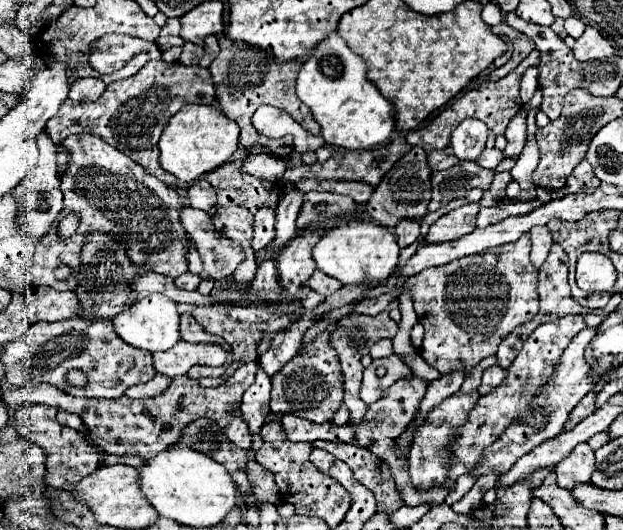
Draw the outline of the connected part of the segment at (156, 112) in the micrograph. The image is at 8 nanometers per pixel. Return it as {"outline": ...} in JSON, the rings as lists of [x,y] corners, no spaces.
{"outline":[[[137,39],[137,51],[149,53],[149,63],[137,75],[109,83],[105,93],[93,103],[77,103],[77,101],[71,101],[71,99],[63,101],[63,105],[59,107],[59,113],[55,113],[55,117],[51,117],[47,121],[45,133],[55,143],[61,143],[69,135],[85,131],[85,133],[91,133],[91,135],[105,139],[115,149],[131,149],[133,153],[127,153],[127,155],[135,163],[139,163],[149,175],[153,175],[159,181],[171,185],[177,179],[171,177],[171,173],[163,171],[161,165],[159,165],[157,143],[159,143],[161,131],[169,123],[167,119],[173,117],[183,107],[183,103],[211,105],[215,101],[213,81],[211,81],[209,71],[199,67],[199,65],[185,67],[181,63],[163,61],[161,51],[157,49],[155,43]]]}

